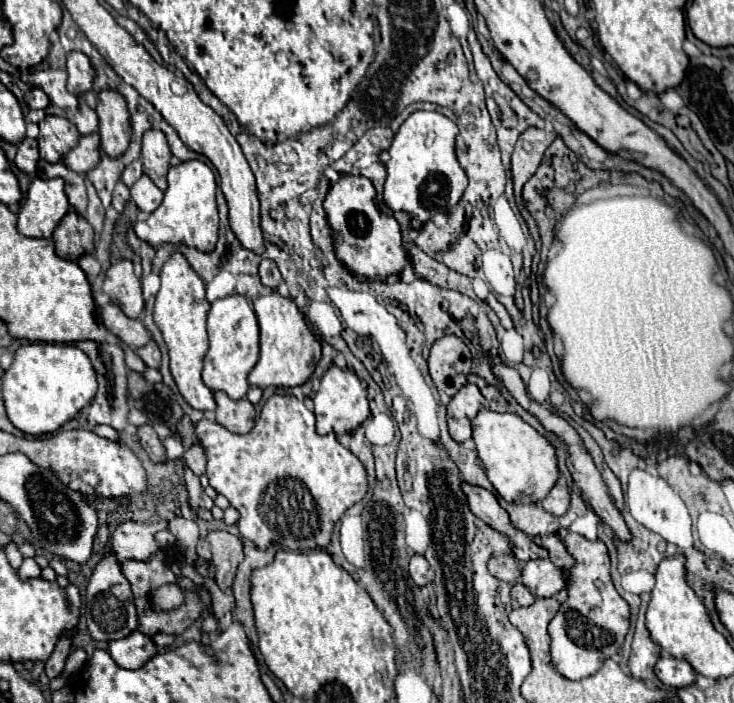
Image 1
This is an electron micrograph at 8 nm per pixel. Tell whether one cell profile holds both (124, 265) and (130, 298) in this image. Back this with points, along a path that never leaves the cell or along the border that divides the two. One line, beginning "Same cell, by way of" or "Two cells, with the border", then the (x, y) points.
Same cell, by way of (128, 281)

